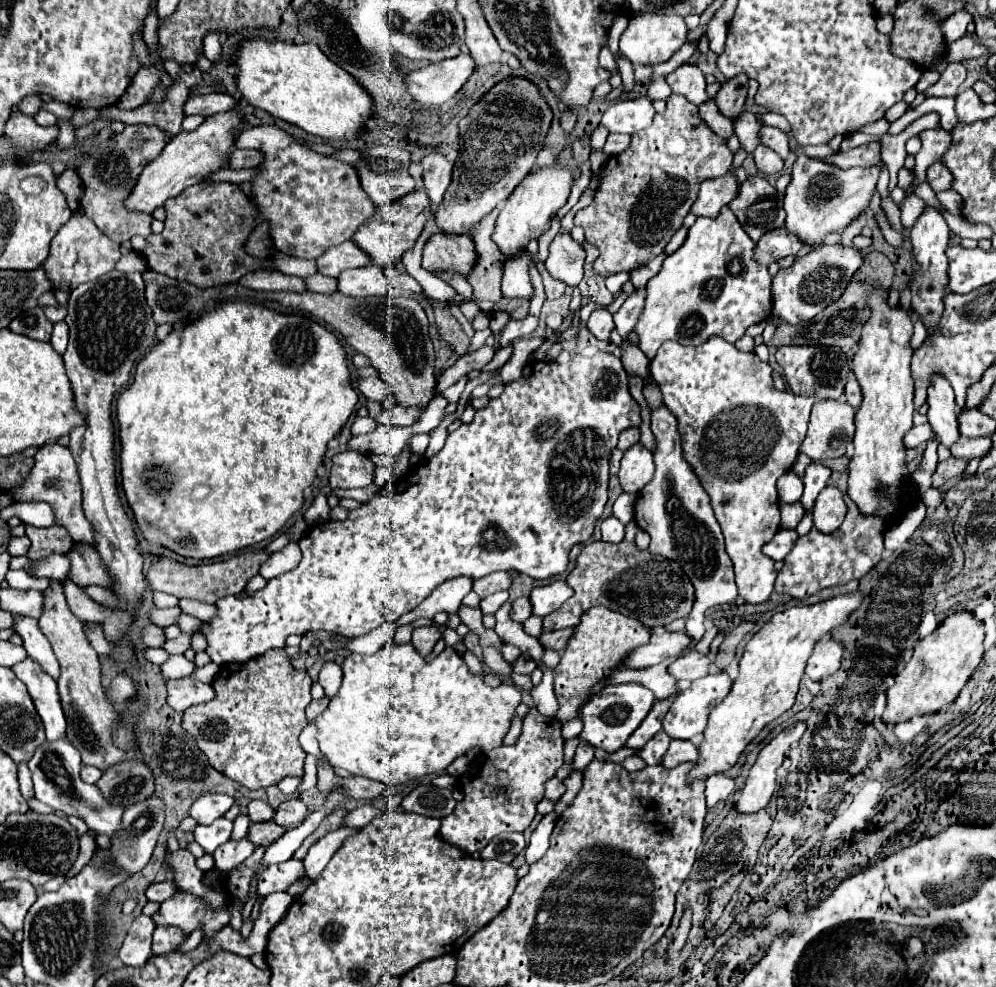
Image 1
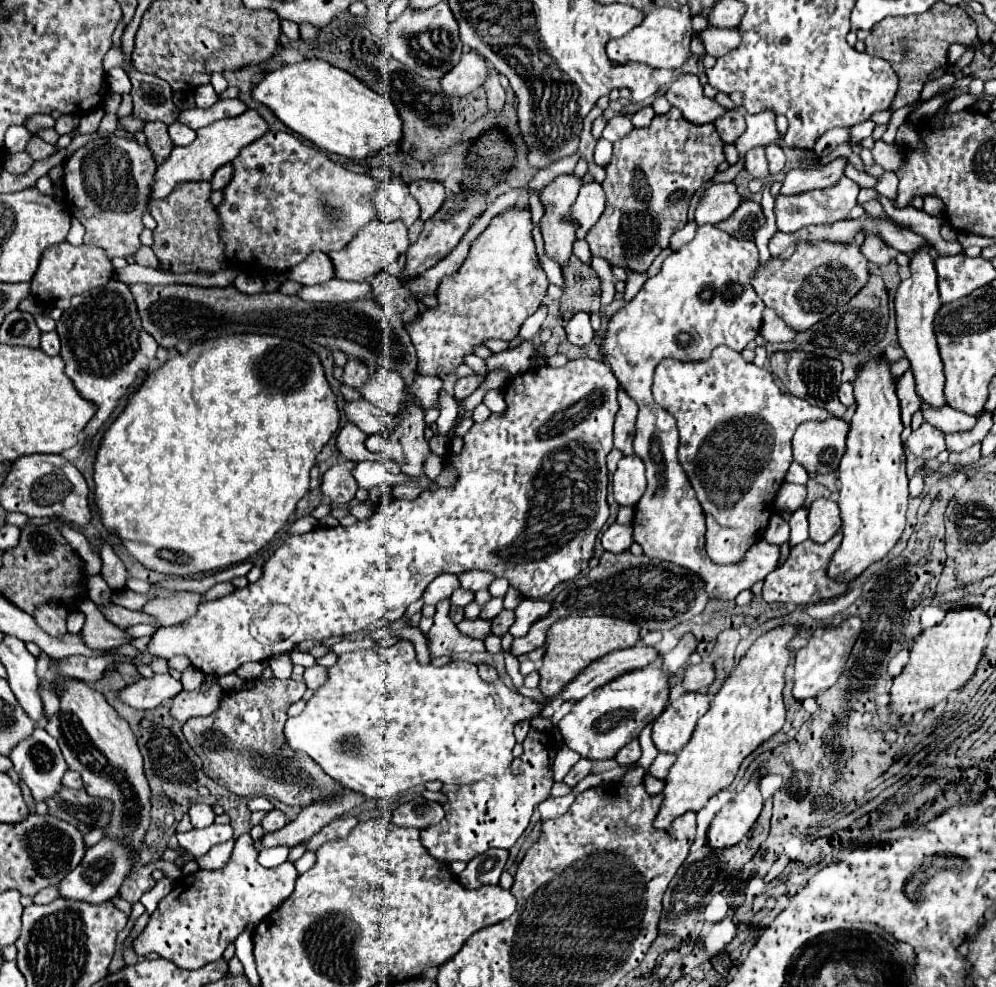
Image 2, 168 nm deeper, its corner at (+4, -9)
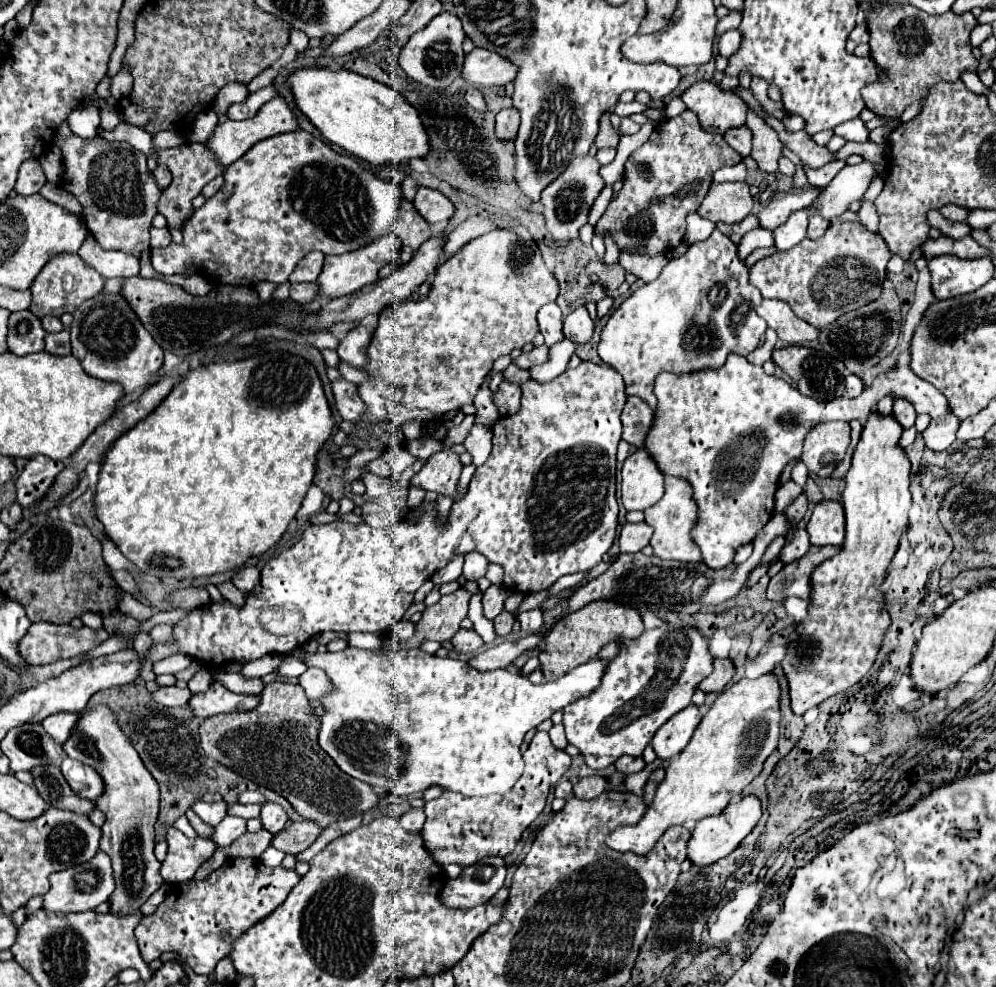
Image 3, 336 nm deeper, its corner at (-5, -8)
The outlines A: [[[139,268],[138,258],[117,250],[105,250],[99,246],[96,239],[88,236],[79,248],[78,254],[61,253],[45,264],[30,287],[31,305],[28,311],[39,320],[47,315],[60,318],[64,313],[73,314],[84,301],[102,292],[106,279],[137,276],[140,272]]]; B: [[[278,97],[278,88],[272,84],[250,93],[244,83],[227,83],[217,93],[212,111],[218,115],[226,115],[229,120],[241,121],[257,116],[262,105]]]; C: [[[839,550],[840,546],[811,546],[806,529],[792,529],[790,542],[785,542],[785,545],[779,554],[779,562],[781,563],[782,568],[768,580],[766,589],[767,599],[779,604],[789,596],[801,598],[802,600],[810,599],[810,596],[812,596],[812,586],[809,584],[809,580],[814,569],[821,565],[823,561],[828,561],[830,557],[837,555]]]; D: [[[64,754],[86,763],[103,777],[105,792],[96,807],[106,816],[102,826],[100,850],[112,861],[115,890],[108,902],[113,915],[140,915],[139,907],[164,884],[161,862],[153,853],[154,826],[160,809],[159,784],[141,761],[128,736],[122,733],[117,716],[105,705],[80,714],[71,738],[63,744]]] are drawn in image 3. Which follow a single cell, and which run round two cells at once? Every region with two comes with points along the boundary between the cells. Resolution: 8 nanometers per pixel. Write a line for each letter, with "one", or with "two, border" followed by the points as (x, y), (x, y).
A: two, border (77, 254), (90, 266), (104, 280)
B: two, border (250, 93), (244, 100), (231, 104), (226, 110), (226, 114)
C: two, border (811, 546), (799, 558), (782, 565)
D: one

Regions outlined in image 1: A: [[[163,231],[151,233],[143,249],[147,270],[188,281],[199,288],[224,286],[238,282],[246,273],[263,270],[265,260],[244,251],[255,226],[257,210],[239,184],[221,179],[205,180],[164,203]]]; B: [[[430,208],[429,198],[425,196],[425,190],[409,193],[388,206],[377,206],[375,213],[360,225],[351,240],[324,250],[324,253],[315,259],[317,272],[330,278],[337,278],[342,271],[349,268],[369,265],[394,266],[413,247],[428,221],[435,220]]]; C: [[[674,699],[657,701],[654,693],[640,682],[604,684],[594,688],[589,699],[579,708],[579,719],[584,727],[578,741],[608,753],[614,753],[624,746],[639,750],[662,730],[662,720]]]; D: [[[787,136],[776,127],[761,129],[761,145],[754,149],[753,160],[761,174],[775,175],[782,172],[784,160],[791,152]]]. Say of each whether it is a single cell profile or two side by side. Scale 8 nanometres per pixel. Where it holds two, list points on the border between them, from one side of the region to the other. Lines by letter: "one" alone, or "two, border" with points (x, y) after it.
A: one
B: two, border (350, 240), (367, 254), (368, 261), (371, 264)
C: two, border (656, 700), (651, 709), (625, 740), (625, 745)
D: two, border (761, 144), (765, 144), (783, 160)

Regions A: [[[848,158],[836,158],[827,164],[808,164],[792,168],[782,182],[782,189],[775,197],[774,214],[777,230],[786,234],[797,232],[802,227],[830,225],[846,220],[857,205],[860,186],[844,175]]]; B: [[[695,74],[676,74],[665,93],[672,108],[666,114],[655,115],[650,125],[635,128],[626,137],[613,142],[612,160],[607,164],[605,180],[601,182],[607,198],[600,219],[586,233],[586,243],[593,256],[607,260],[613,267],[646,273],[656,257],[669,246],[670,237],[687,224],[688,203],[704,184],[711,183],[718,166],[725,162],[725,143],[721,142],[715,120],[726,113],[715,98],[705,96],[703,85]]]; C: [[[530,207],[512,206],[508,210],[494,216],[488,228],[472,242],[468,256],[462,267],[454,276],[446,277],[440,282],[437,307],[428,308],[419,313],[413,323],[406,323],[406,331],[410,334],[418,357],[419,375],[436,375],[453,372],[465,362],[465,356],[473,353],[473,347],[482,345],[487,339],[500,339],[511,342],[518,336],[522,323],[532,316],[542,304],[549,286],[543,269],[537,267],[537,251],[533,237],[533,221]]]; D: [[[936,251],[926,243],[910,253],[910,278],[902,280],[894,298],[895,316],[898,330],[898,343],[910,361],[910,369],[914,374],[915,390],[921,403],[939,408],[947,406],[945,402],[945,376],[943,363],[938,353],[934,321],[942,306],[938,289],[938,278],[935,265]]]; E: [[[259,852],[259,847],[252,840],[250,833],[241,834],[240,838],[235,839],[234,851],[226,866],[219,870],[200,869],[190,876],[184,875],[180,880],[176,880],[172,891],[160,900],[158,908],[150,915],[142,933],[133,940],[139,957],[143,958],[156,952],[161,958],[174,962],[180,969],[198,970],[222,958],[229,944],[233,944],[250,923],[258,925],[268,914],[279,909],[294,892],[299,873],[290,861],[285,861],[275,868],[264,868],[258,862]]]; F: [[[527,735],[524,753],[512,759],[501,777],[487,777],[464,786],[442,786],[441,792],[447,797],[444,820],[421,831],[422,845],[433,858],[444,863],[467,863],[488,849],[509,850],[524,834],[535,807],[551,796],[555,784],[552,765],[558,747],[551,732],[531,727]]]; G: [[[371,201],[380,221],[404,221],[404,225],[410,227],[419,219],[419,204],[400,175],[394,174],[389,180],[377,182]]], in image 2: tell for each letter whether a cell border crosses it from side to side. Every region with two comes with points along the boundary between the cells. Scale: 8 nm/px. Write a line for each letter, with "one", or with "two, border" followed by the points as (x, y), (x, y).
A: two, border (844, 176), (834, 185), (828, 187), (779, 195)
B: two, border (672, 107), (675, 107), (689, 121), (694, 121), (697, 124), (714, 123)
C: one
D: one
E: one
F: one
G: one

